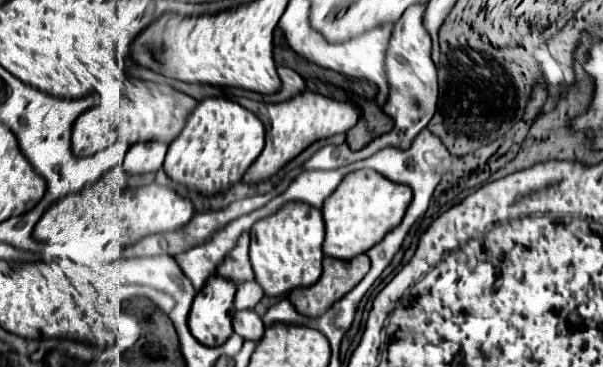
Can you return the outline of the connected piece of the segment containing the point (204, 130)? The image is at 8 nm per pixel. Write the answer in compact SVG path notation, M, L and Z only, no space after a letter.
M204 98L198 102L180 136L168 146L164 172L170 180L212 196L238 184L262 148L264 126L250 110L226 98Z

